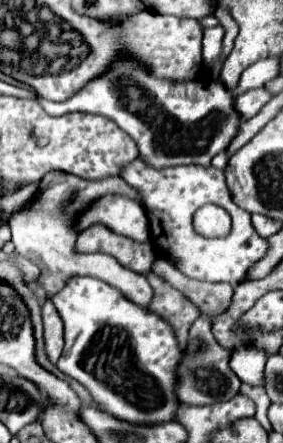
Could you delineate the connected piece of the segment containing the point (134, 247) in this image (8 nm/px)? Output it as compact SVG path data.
M95 223L79 233L77 251L103 251L113 255L123 267L147 275L157 257L155 247L151 243L131 241L129 237L121 237L119 233L107 229L101 223Z

